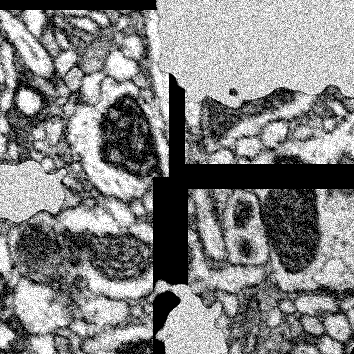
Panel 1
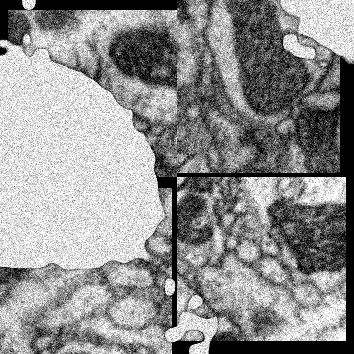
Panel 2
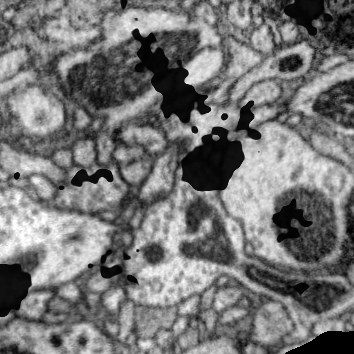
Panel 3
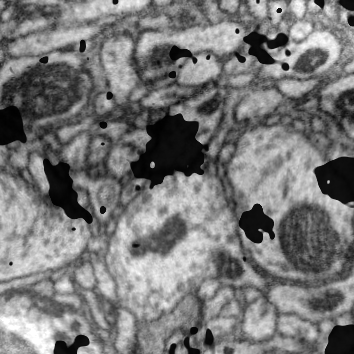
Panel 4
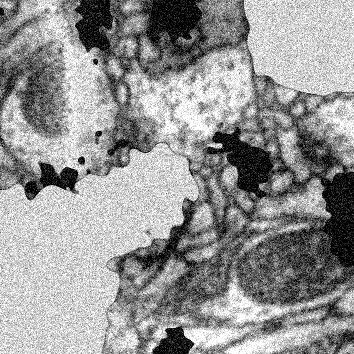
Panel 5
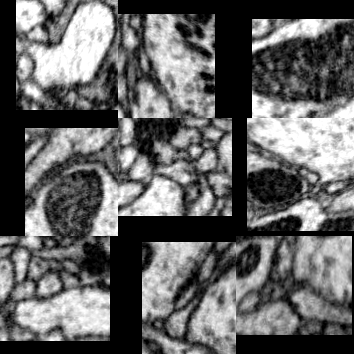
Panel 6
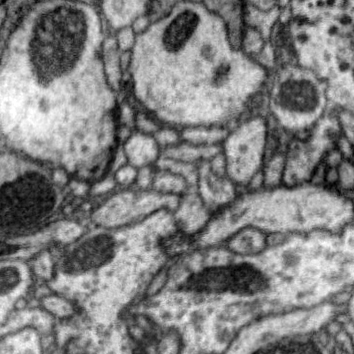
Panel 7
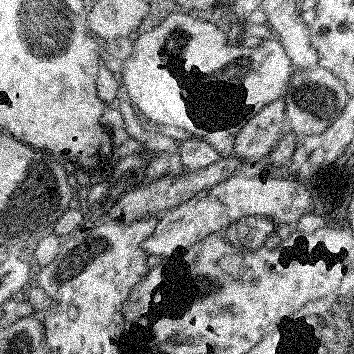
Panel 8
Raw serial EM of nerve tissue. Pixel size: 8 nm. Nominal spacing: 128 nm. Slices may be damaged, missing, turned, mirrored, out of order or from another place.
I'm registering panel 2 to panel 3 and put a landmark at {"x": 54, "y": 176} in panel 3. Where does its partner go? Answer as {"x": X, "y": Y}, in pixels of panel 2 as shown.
{"x": 225, "y": 283}

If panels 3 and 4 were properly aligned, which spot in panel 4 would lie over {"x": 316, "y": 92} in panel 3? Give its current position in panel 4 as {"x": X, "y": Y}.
{"x": 326, "y": 92}

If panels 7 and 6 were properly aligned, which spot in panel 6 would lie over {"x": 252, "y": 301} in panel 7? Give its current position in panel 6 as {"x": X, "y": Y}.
{"x": 278, "y": 93}

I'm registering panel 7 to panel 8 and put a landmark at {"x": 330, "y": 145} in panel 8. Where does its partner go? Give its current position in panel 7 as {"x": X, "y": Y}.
{"x": 322, "y": 145}

